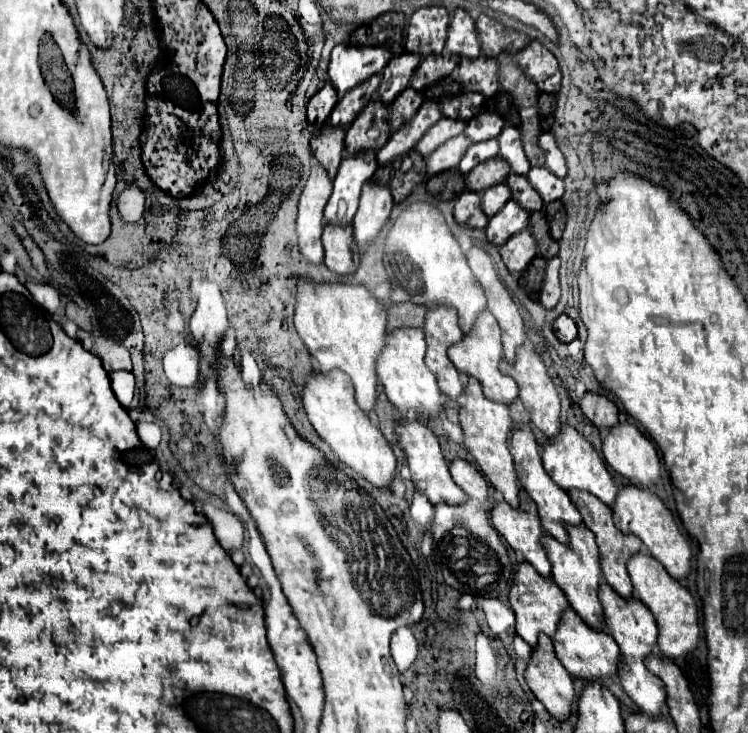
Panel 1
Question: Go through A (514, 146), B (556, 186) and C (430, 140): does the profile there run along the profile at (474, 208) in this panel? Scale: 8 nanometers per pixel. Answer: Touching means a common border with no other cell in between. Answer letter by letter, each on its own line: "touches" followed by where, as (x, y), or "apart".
A: apart
B: apart
C: apart

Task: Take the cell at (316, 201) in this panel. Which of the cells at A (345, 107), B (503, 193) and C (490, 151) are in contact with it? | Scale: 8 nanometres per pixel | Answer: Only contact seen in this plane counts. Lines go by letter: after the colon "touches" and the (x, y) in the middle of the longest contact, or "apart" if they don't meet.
A: apart
B: apart
C: apart

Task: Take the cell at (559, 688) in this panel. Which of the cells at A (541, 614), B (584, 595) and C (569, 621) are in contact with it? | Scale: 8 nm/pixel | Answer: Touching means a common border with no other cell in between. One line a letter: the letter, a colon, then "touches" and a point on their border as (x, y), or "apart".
A: touches (538, 635)
B: apart
C: touches (559, 658)

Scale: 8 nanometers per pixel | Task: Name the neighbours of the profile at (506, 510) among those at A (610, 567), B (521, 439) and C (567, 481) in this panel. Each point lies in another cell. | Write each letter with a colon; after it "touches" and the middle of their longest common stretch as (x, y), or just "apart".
A: apart
B: touches (536, 507)
C: apart

